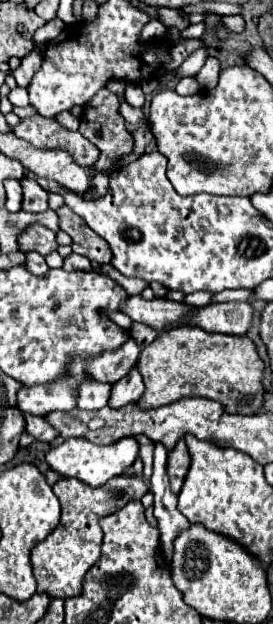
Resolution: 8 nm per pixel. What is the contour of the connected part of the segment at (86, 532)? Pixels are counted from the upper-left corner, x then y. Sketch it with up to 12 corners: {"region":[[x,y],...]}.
{"region":[[141,477],[53,485],[61,521],[31,549],[37,591],[73,597],[101,557],[99,519],[147,493]]}

